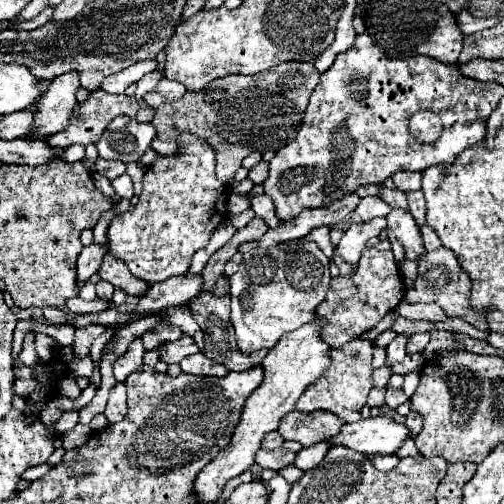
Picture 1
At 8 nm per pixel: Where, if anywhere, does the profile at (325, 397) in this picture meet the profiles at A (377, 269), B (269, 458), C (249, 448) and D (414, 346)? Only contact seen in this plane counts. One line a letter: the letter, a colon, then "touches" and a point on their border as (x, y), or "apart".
A: touches (346, 343)
B: apart
C: touches (316, 381)
D: apart

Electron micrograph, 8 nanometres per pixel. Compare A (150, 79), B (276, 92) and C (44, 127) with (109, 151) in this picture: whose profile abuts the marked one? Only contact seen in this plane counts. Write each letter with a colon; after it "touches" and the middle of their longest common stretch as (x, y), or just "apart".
A: apart
B: touches (156, 133)
C: apart

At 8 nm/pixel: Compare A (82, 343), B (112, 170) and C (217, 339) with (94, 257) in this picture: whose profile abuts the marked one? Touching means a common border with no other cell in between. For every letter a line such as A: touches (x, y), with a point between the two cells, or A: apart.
A: apart
B: apart
C: apart

